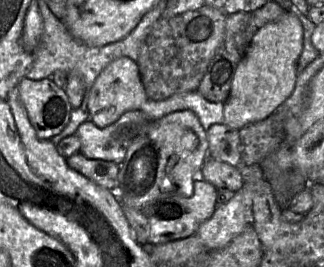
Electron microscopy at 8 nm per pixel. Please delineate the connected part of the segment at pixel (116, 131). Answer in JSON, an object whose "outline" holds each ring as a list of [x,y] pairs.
{"outline":[[[141,109],[125,112],[116,122],[104,128],[88,120],[75,133],[80,139],[80,152],[88,159],[120,165],[128,148],[148,131],[153,121]]]}

